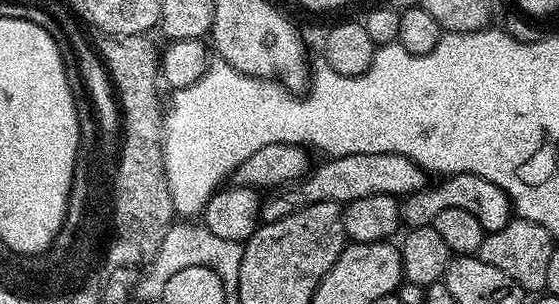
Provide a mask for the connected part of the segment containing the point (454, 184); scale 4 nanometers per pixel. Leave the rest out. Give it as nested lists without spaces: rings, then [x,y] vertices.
[[[460,173],[443,178],[435,187],[427,185],[416,194],[405,196],[400,206],[402,223],[407,228],[433,224],[436,213],[440,213],[440,209],[465,209],[468,213],[472,213],[472,217],[476,217],[476,221],[480,221],[480,225],[488,233],[496,229],[504,229],[504,225],[508,225],[512,218],[512,204],[504,189],[472,173]]]

